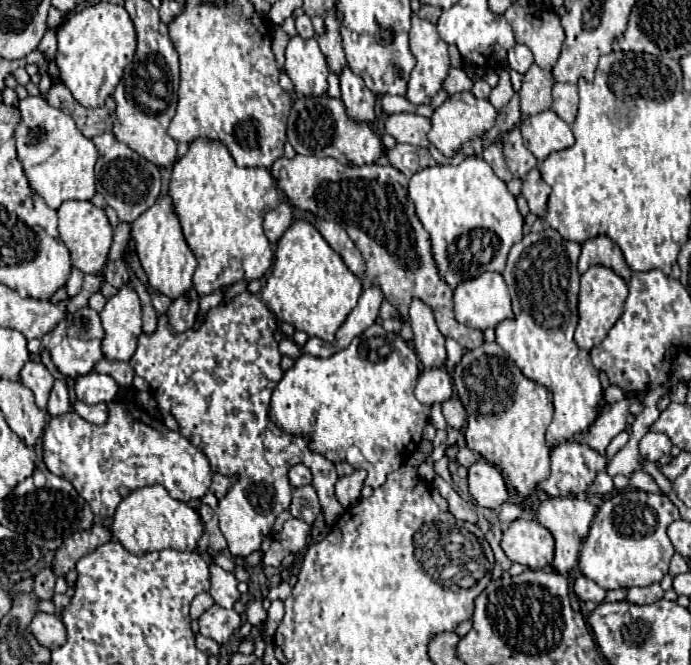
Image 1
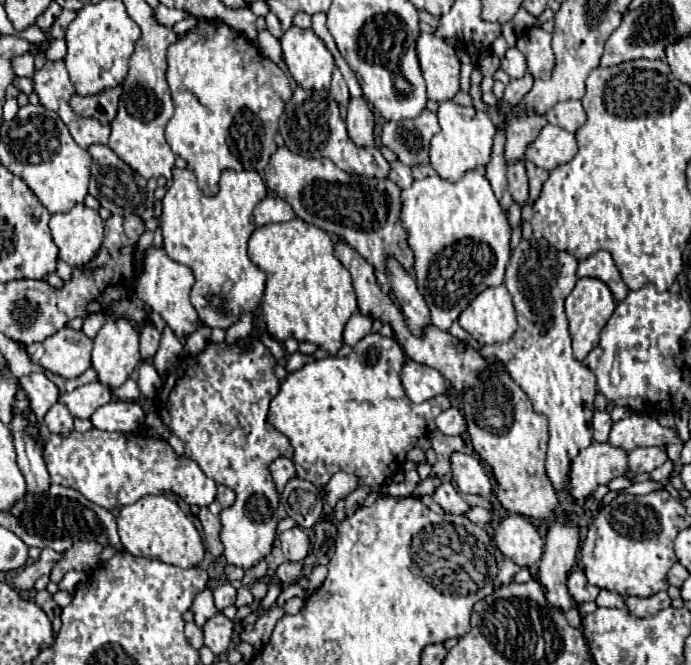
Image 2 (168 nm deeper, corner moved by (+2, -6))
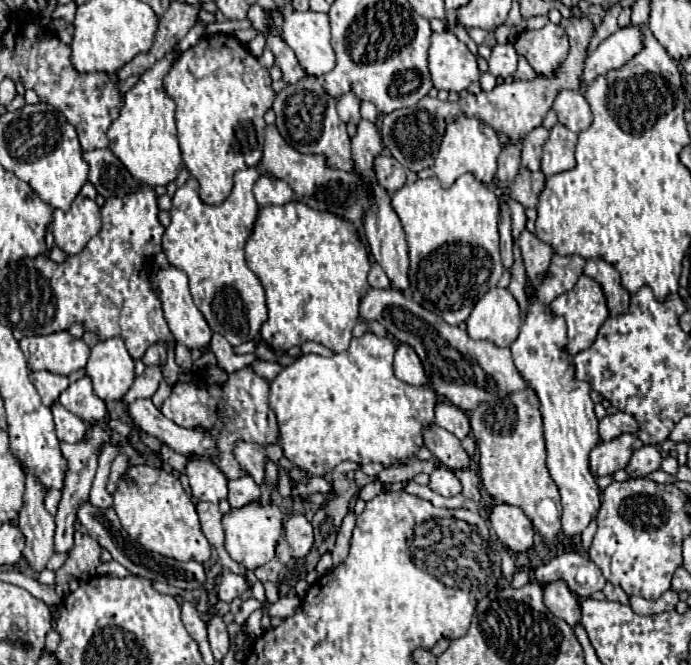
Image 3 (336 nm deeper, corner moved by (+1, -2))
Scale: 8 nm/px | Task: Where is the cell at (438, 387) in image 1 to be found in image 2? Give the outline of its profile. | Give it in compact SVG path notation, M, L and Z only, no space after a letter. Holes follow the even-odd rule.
M407 360L403 364L399 378L403 382L403 388L405 388L407 396L413 402L429 400L433 396L445 394L445 390L447 390L447 384L437 370L425 366L425 364L413 362L413 360Z

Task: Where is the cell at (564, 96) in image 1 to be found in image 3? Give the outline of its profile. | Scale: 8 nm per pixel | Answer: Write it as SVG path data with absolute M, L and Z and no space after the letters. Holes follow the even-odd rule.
M562 90L556 96L552 110L556 112L558 122L570 128L572 132L582 132L592 124L590 106L586 104L586 98L580 92Z

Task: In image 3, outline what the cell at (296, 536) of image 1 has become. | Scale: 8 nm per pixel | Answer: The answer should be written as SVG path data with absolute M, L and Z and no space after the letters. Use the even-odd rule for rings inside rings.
M302 514L290 516L290 520L284 524L284 538L290 544L292 556L294 558L304 558L312 544L314 544L314 534L312 534L312 524L306 520Z

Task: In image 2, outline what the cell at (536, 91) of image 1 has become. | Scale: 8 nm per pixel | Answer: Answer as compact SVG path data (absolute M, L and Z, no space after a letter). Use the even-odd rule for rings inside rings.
M527 112L525 116L515 116L509 120L509 126L505 130L505 162L513 160L525 160L525 148L539 136L541 128L545 128L547 118L537 116L533 112Z

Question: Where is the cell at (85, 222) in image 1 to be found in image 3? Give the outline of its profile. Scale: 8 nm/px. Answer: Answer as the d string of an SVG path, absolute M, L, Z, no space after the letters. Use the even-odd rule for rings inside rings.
M76 196L68 212L54 210L52 234L54 234L56 246L64 250L68 256L82 252L86 242L92 236L96 236L100 228L102 228L100 208L90 198Z

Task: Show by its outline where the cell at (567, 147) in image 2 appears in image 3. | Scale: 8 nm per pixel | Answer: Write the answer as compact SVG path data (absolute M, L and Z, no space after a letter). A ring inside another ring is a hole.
M556 124L550 130L550 136L542 146L542 172L546 176L574 168L574 164L576 164L576 160L574 160L576 140L578 140L578 134L570 132L562 124Z

